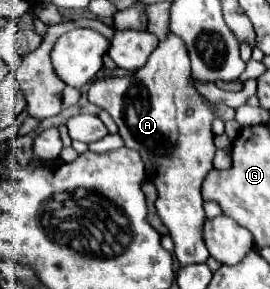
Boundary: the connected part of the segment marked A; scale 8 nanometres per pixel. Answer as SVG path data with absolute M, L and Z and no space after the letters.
M168 32L166 40L158 44L140 70L122 78L96 78L88 90L88 100L106 110L118 124L118 134L124 144L140 152L146 164L146 176L158 190L156 210L170 230L180 266L206 262L210 254L202 236L206 214L202 208L200 184L208 170L212 170L212 158L216 154L212 122L218 116L214 104L194 86L184 40Z

